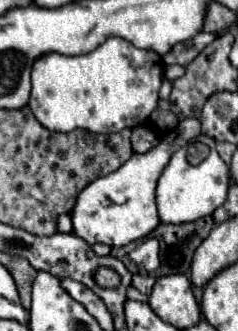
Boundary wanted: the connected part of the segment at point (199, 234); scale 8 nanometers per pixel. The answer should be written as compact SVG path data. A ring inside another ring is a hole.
M203 217L199 221L181 223L181 225L159 225L151 237L161 243L163 259L167 259L169 249L169 273L189 273L189 263L199 243L209 235L213 227L211 217ZM169 239L169 245L167 245Z

